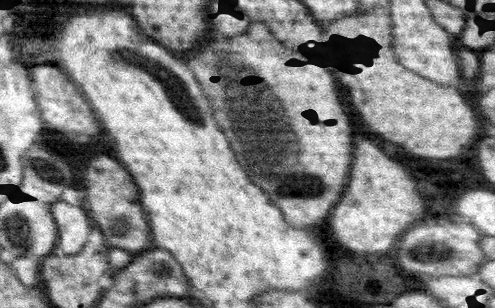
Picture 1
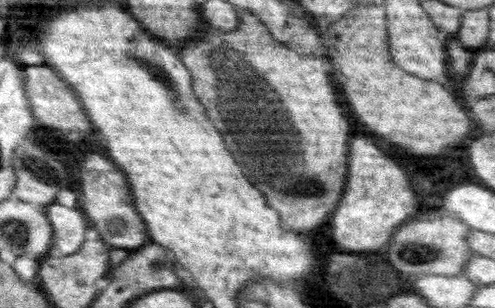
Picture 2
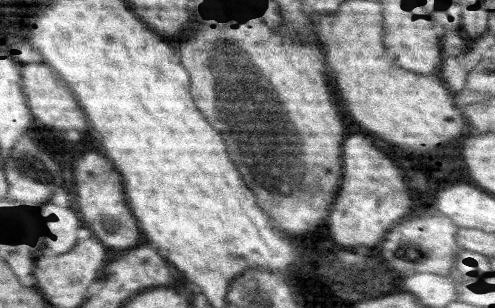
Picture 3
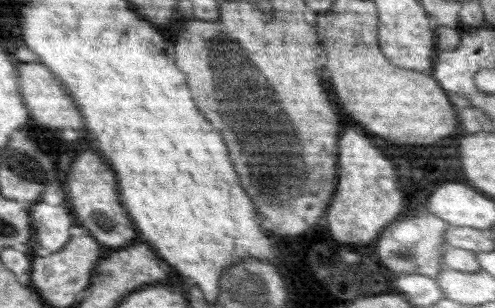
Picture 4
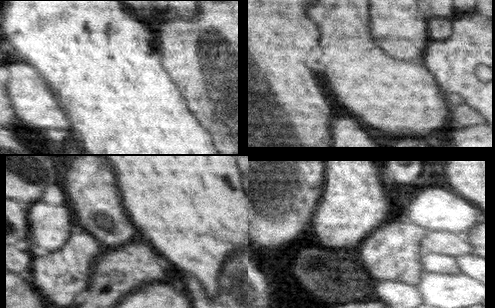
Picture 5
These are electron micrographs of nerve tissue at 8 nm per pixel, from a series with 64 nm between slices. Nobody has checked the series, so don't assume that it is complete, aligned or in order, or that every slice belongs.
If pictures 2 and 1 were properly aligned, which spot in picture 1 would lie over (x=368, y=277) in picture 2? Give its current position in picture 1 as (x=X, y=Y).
(x=368, y=275)

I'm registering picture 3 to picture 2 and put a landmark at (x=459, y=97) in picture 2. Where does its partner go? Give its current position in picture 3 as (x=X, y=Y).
(x=458, y=95)

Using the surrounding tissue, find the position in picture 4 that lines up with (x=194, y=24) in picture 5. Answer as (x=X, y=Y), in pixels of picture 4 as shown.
(x=204, y=23)

